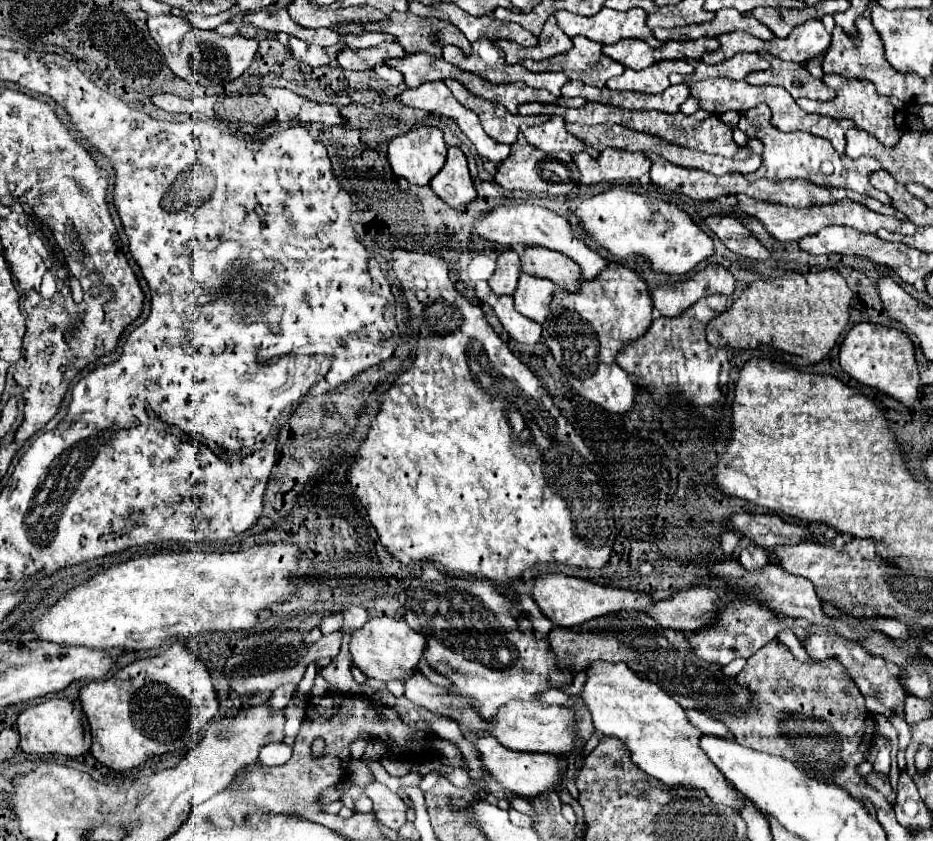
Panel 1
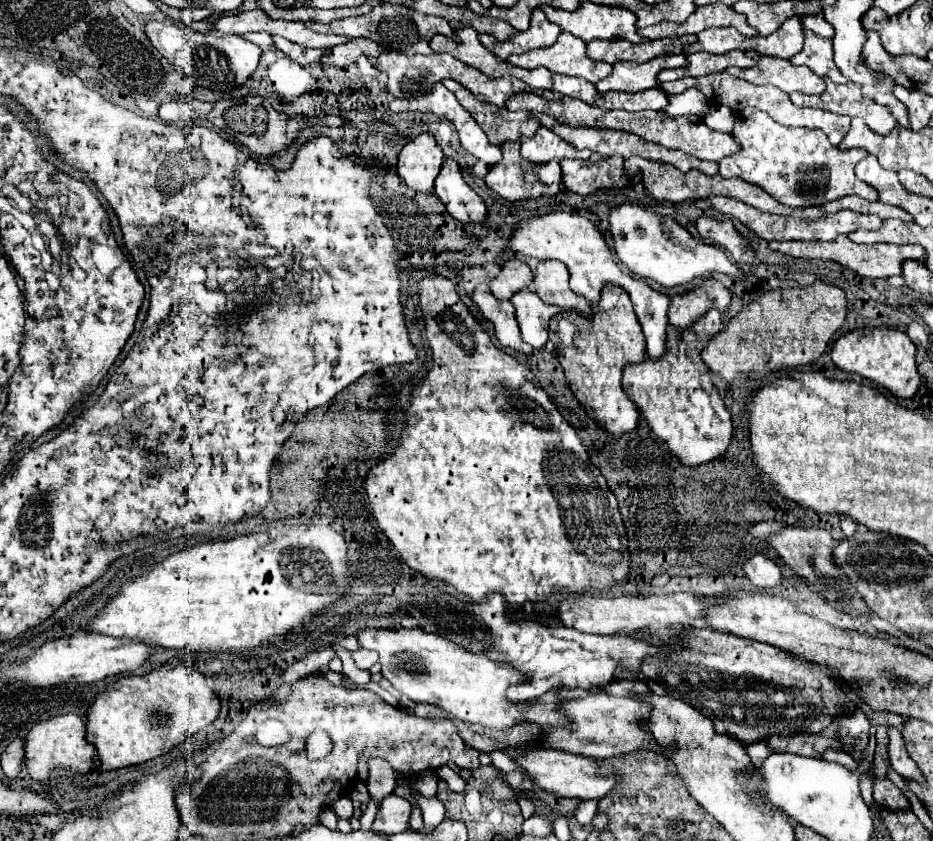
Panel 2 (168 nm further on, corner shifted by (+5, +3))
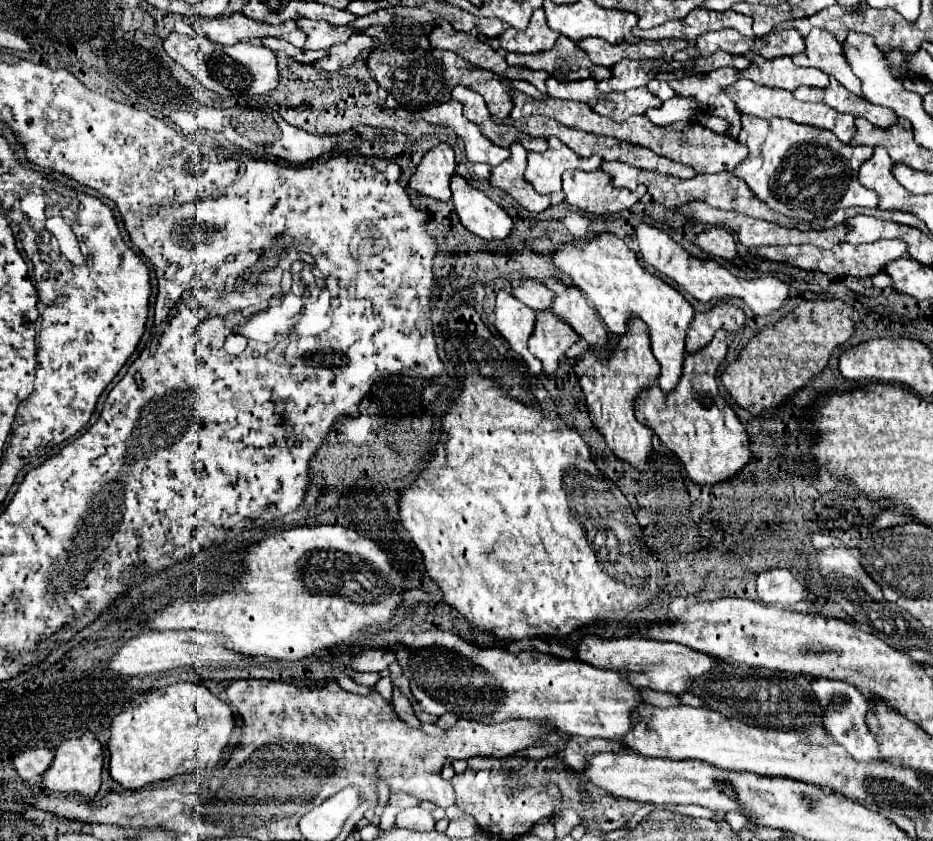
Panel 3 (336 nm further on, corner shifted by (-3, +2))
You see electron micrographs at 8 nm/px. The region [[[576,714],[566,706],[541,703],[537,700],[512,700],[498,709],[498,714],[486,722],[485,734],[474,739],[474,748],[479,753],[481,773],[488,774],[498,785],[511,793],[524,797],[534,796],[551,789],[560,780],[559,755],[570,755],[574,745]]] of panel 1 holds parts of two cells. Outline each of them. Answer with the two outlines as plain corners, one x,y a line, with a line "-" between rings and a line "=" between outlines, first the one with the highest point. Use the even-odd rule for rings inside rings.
512,700
500,707
496,716
487,720
485,733
495,738
503,748
516,752
570,755
574,745
576,720
576,714
566,706
537,700
=
489,734
477,736
474,748
479,753
481,773
488,774
498,785
511,793
519,793
524,797
534,796
544,790
551,789
560,780
559,755
550,753
520,753
512,749
503,748
495,738

